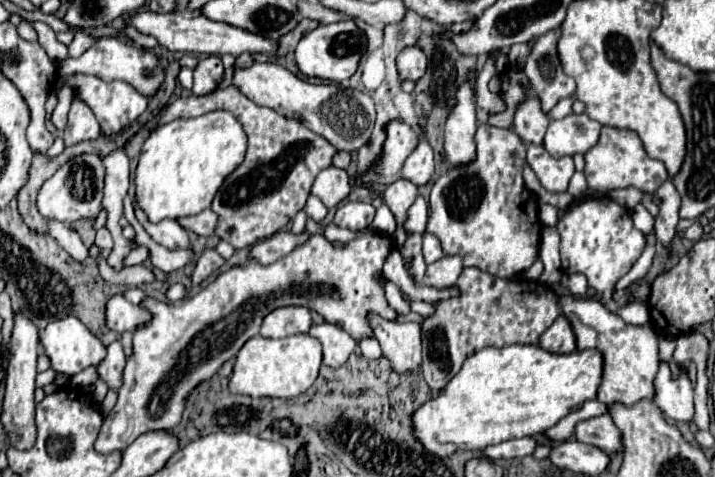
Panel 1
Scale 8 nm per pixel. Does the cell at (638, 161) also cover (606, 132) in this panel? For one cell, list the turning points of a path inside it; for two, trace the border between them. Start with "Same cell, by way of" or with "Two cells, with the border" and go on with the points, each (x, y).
Same cell, by way of (635, 156)

